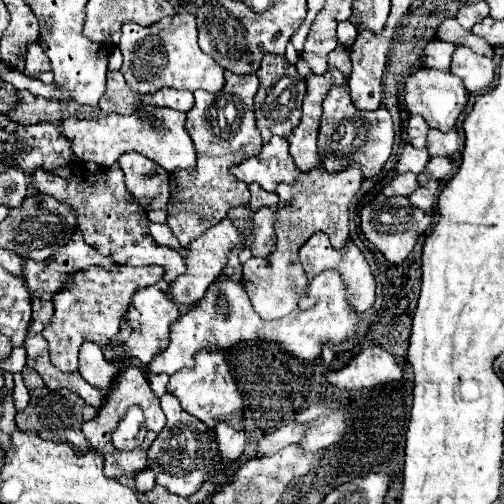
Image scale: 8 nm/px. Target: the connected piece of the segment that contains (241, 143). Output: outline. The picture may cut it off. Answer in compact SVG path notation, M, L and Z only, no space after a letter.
M225 72L225 86L221 92L195 92L195 106L187 112L185 130L195 144L197 166L195 170L177 170L169 178L171 196L167 208L167 226L177 236L181 246L187 246L205 230L221 222L227 216L229 208L249 204L247 184L237 180L225 180L225 172L229 166L257 156L263 148L253 112L253 96L257 88L259 80L255 74L237 76L233 72Z

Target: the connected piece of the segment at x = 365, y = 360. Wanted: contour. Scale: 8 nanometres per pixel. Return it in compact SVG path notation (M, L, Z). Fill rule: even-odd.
M365 348L335 372L325 372L325 380L341 390L363 390L389 384L401 378L401 368L383 348Z

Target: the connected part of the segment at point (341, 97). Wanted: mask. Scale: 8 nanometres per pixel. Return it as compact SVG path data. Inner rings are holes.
M333 86L327 98L323 100L323 118L319 128L319 158L323 168L329 172L341 172L351 166L351 162L361 166L365 178L373 178L385 166L393 146L393 122L391 114L385 108L373 112L357 110L351 104L349 86Z

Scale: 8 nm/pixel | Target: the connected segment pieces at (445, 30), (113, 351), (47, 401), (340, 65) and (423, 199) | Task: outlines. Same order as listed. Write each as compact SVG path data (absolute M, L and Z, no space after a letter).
M455 18L445 20L445 22L437 28L437 38L445 40L445 42L451 42L451 44L455 44L455 46L467 46L467 48L475 50L477 54L489 52L489 44L487 44L485 40L481 40L479 36L475 36L473 32L461 28Z
M149 286L149 288L139 288L133 294L133 300L121 320L121 332L117 336L117 348L113 348L111 344L107 344L103 348L105 358L109 362L121 358L121 356L133 356L139 358L143 364L149 364L151 358L161 352L167 344L169 344L169 328L171 324L179 318L179 308L175 302L171 302L165 292L161 292L157 286Z
M23 368L23 380L25 380L25 386L29 390L29 396L31 396L31 402L27 406L27 410L23 412L17 412L15 416L15 422L17 422L17 428L19 430L35 430L43 440L53 440L53 442L67 442L67 444L73 444L77 446L79 450L89 450L87 446L87 440L81 432L81 426L83 422L91 420L93 416L97 416L97 408L93 406L87 406L77 394L69 392L69 390L49 390L41 376L37 372L33 372L33 368Z
M337 46L333 52L329 52L327 56L327 64L331 68L337 68L341 72L345 72L345 76L351 74L351 64L349 64L349 52L345 46Z
M429 180L425 186L417 188L417 190L409 196L409 200L411 200L417 208L421 208L421 210L431 210L433 204L435 204L435 200L437 200L437 194L439 194L439 182L437 182L437 180Z

